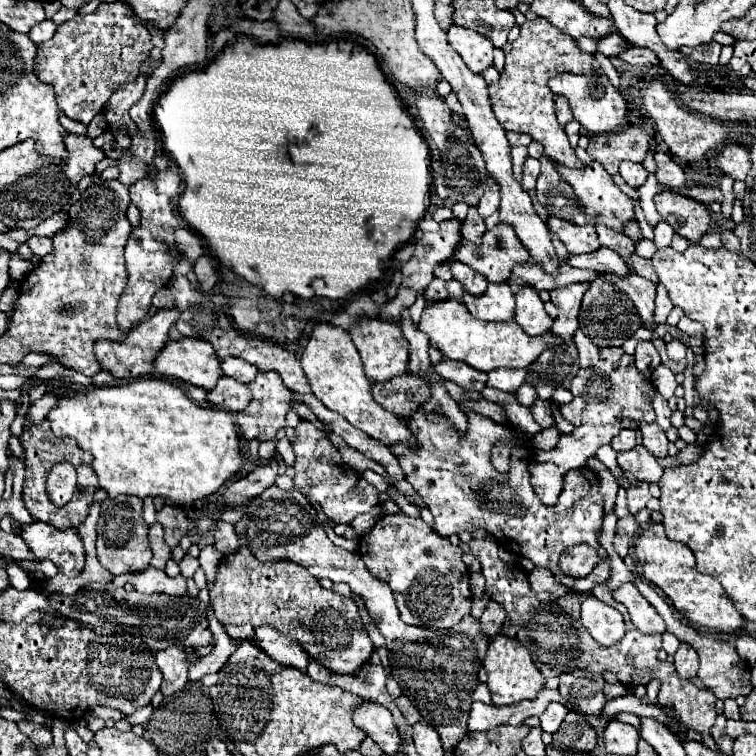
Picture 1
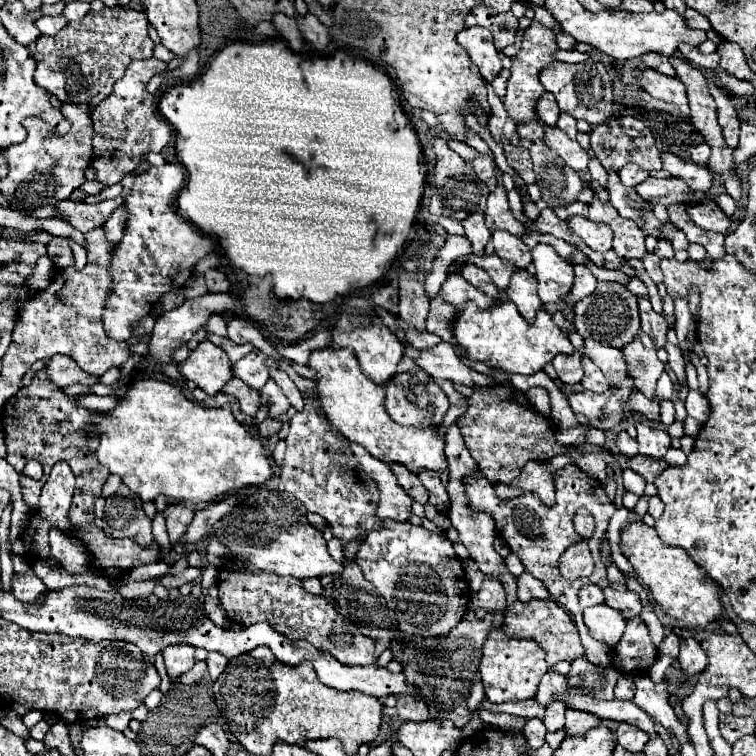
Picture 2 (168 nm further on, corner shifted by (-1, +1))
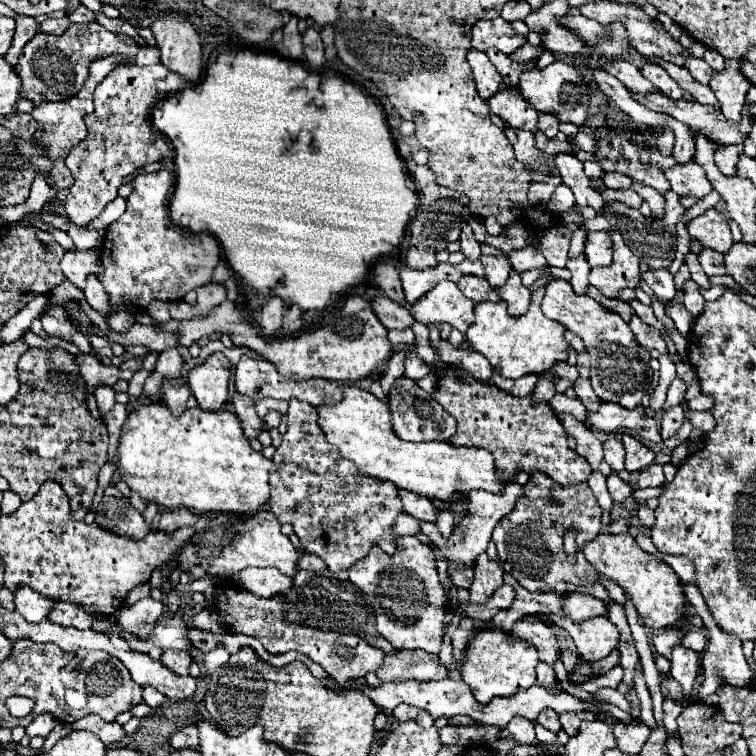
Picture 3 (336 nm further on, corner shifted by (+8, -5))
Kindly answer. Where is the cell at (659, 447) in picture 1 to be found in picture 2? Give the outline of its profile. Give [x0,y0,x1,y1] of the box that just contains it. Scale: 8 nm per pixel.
[636,422,670,458]

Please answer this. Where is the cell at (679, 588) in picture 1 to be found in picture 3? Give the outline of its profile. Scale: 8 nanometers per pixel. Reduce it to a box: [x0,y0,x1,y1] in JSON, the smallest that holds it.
[583,534,687,630]

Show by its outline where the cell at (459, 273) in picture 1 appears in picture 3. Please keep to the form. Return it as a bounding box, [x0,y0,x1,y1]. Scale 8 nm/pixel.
[457,276,499,302]

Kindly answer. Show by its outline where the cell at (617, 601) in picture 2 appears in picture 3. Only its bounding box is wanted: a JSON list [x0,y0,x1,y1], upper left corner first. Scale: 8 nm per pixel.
[563,592,607,620]

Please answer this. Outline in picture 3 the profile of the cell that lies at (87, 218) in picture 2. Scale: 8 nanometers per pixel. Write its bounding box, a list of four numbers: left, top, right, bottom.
[85,196,127,230]

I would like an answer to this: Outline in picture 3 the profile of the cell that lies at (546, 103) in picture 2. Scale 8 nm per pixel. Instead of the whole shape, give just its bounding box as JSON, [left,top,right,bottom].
[489,88,539,132]

